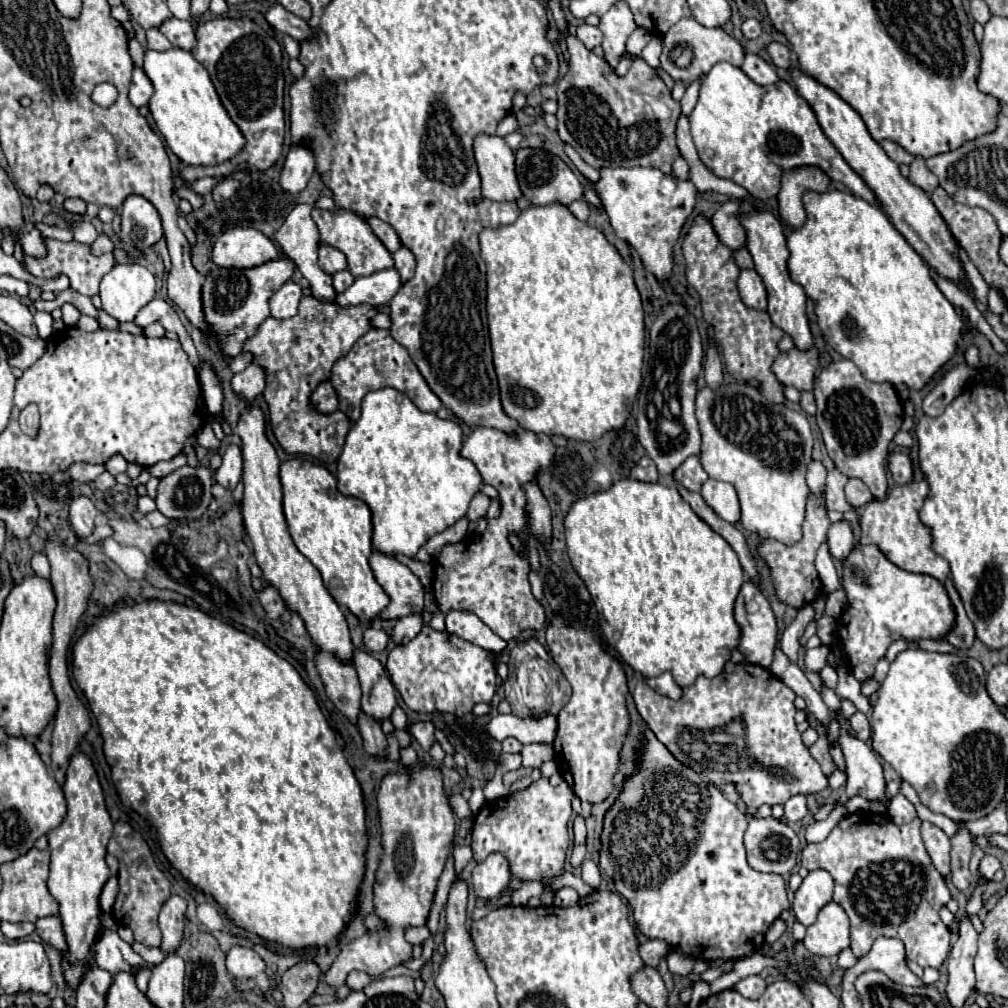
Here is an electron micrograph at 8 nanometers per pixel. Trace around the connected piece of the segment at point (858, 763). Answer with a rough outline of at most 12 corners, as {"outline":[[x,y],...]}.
{"outline":[[848,735],[838,741],[846,757],[846,793],[888,807],[882,765],[864,741]]}

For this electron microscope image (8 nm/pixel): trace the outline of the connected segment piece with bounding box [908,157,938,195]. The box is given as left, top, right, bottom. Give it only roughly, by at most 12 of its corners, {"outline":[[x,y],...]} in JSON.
{"outline":[[922,157],[910,165],[910,183],[926,195],[938,187],[938,179]]}

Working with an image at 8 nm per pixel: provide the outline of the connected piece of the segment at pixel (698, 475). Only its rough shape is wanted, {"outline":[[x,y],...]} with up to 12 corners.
{"outline":[[688,457],[672,475],[688,491],[700,491],[708,473],[700,457]]}

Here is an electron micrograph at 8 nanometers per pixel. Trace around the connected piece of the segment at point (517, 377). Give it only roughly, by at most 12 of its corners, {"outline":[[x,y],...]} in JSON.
{"outline":[[562,203],[480,233],[502,407],[622,427],[632,267]]}

